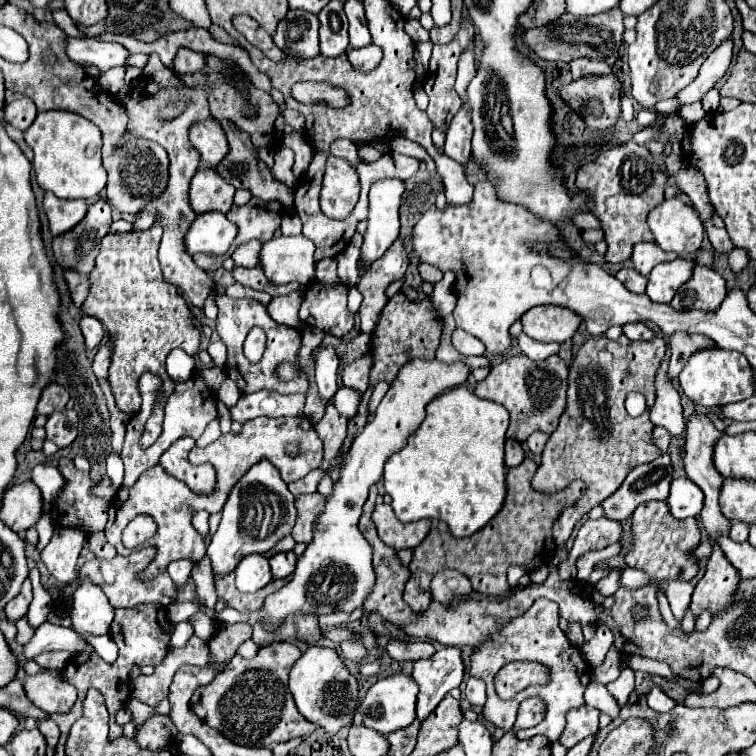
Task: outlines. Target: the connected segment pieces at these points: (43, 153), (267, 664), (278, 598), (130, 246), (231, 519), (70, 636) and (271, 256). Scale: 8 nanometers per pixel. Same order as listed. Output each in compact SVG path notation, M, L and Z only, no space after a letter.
M69 111L39 113L25 131L25 143L33 149L33 171L41 189L55 193L59 199L91 199L101 193L107 173L101 165L101 131L85 117Z
M287 641L263 647L253 659L233 657L221 675L193 693L189 703L191 711L203 717L209 727L219 729L225 737L245 747L275 747L293 737L311 735L315 725L297 711L287 687L289 667L293 667L299 657L299 647Z
M411 359L409 363L405 363L399 369L385 397L381 399L375 417L363 427L363 431L353 439L351 449L343 455L341 479L335 483L333 493L327 497L327 507L317 519L313 543L305 549L303 557L299 557L293 579L279 591L271 593L265 599L261 611L240 613L226 607L216 615L216 619L230 624L247 622L251 625L255 621L263 621L267 629L273 629L291 613L321 615L333 611L353 611L357 607L363 607L365 595L369 593L369 587L373 587L371 547L357 529L367 491L381 479L381 471L389 455L397 453L407 443L415 427L425 419L427 403L431 403L441 391L463 385L469 373L471 367L461 361L447 365L437 359Z
M157 219L147 231L105 235L101 241L97 265L89 273L89 295L81 307L87 315L99 319L111 335L115 335L109 383L117 407L129 417L140 409L137 381L141 373L149 371L167 377L165 357L169 351L183 347L185 353L195 357L201 343L201 333L193 325L193 315L187 301L175 285L169 285L163 279L157 259L161 231L161 219Z
M269 461L257 463L247 471L247 475L241 477L221 513L223 519L219 523L219 529L213 535L211 545L207 547L213 571L219 575L227 575L229 571L233 571L237 563L247 555L271 549L281 537L291 533L297 519L295 499L287 489L287 483L277 475L277 469Z
M45 621L35 631L33 639L23 647L23 659L31 661L37 655L49 653L49 651L69 651L69 653L87 653L87 655L93 653L77 639L77 635L71 629Z
M293 235L293 237L273 237L261 245L259 251L259 267L263 269L265 277L275 283L275 285L285 285L285 283L299 283L299 285L309 285L315 281L315 261L313 261L315 245L309 241L305 235Z

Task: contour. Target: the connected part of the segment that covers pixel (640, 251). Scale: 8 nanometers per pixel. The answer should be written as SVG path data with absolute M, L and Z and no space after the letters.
M637 243L633 247L633 257L631 257L635 269L645 277L651 273L651 269L655 265L665 263L665 261L673 261L673 259L675 259L675 255L663 251L657 243Z

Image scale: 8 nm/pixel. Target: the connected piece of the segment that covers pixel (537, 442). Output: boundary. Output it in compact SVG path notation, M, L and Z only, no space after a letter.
M535 431L535 433L525 441L525 445L527 445L527 449L529 449L533 455L541 455L547 439L549 439L549 435L545 435L545 433L541 433L541 431Z

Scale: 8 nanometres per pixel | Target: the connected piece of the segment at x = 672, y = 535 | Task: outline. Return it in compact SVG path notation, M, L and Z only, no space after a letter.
M649 501L635 509L631 515L631 549L625 553L625 563L631 567L641 567L645 573L653 575L653 583L657 588L657 599L661 615L668 627L677 627L679 622L673 616L667 598L655 581L659 579L683 579L691 581L699 567L693 559L693 551L699 545L699 527L693 517L689 519L673 519L665 501Z

